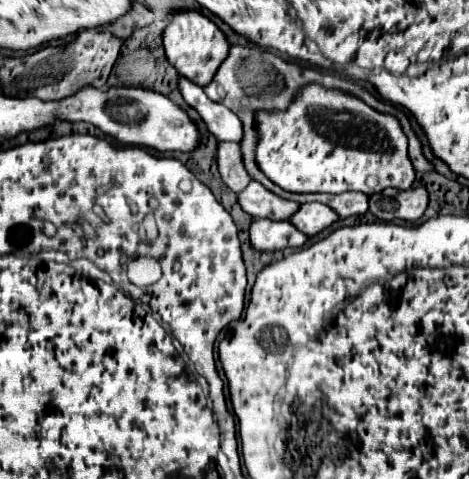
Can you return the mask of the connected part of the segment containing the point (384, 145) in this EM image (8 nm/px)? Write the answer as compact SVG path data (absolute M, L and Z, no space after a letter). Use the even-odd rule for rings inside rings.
M306 83L298 87L292 103L284 111L258 111L254 115L260 139L256 143L256 165L278 187L290 193L344 193L360 191L366 195L378 193L386 187L410 189L416 177L412 161L408 159L408 137L394 115L380 113L368 107L362 99L324 87L320 83ZM368 177L376 177L376 187L368 187Z

